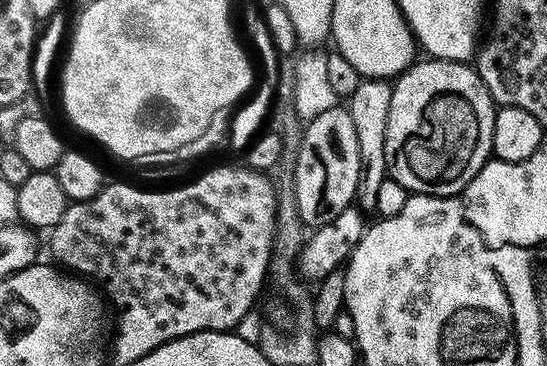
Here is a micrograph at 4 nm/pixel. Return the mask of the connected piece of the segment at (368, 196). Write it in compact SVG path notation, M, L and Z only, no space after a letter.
M369 77L358 83L358 91L347 98L346 108L350 120L354 123L354 131L358 135L358 159L360 160L360 174L356 188L355 204L365 214L376 213L378 191L382 183L390 175L388 160L386 159L386 119L390 119L390 95L393 82L388 79Z

